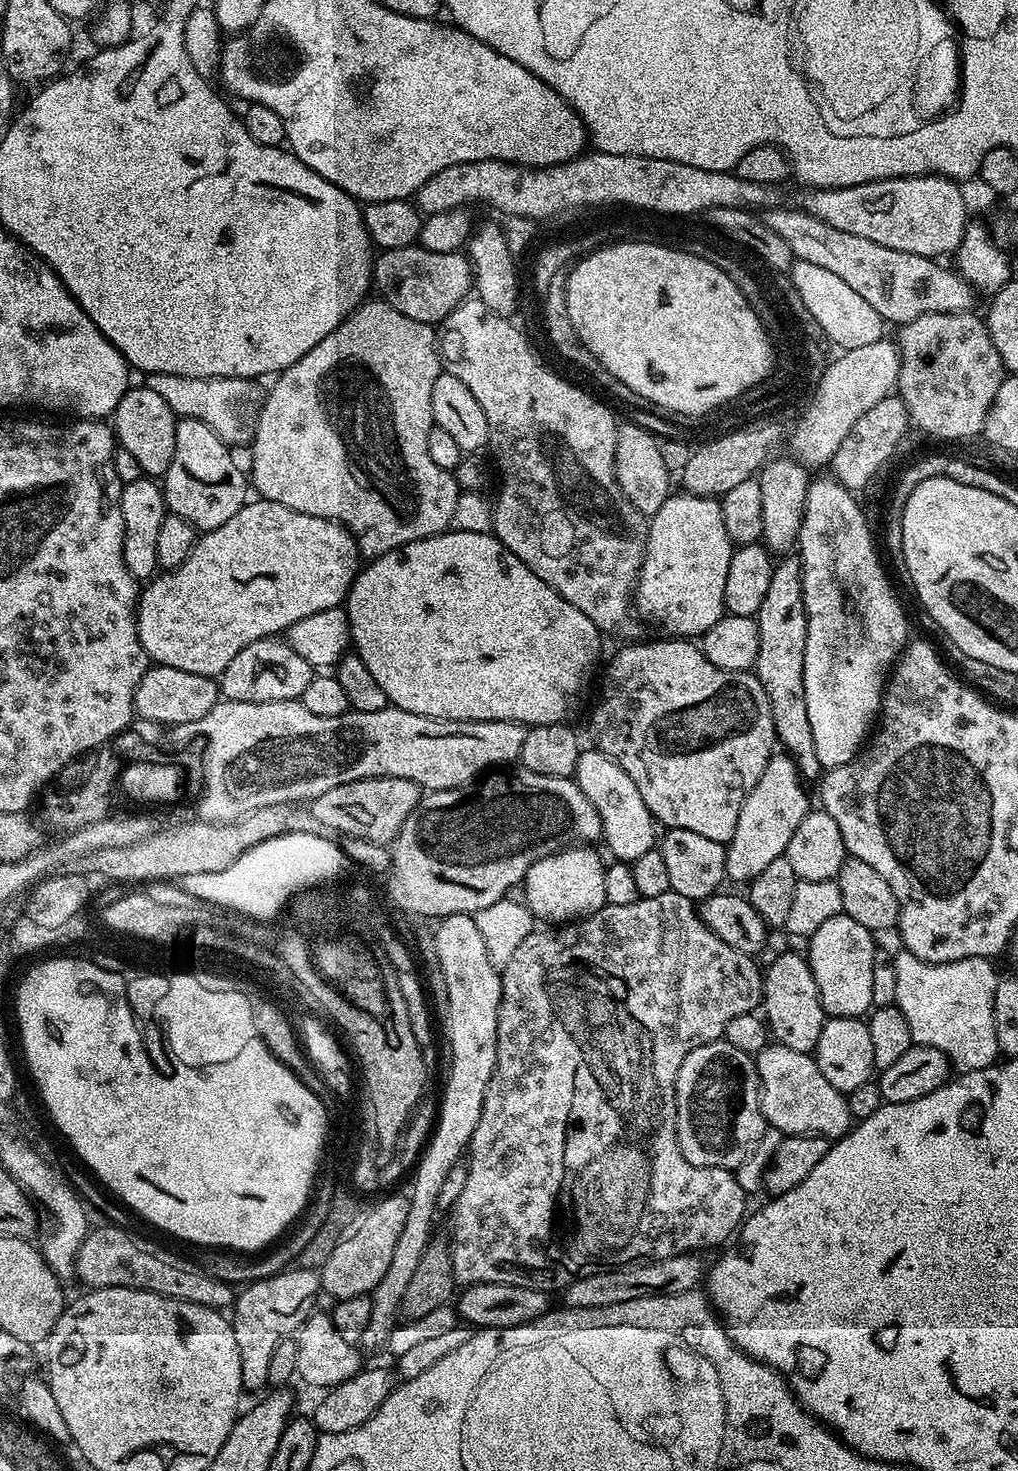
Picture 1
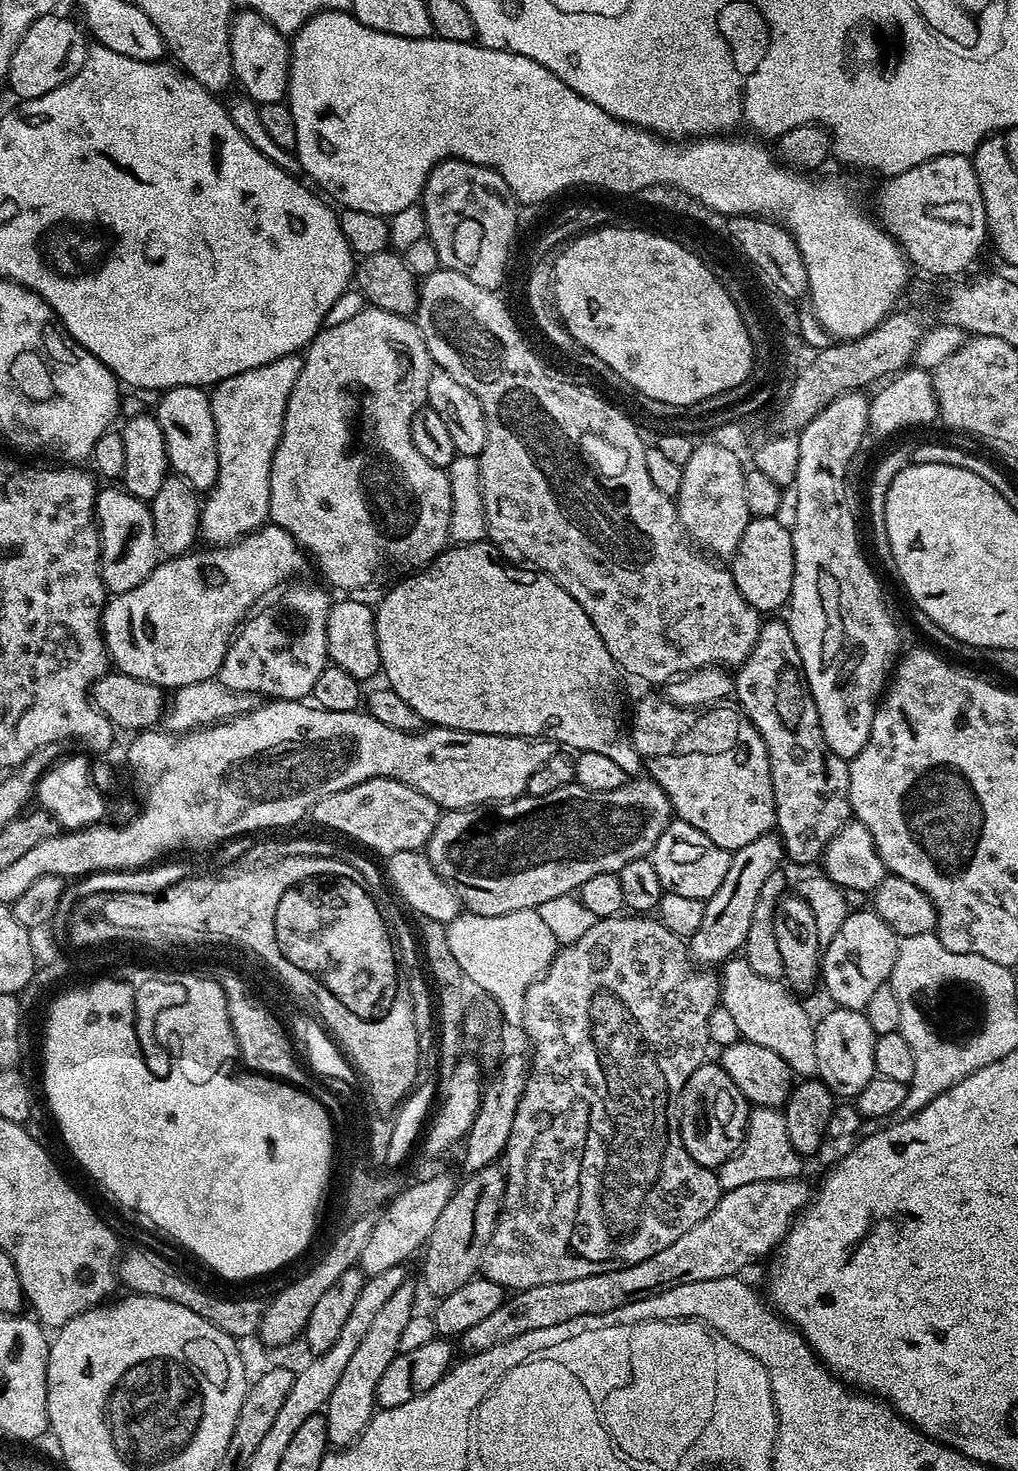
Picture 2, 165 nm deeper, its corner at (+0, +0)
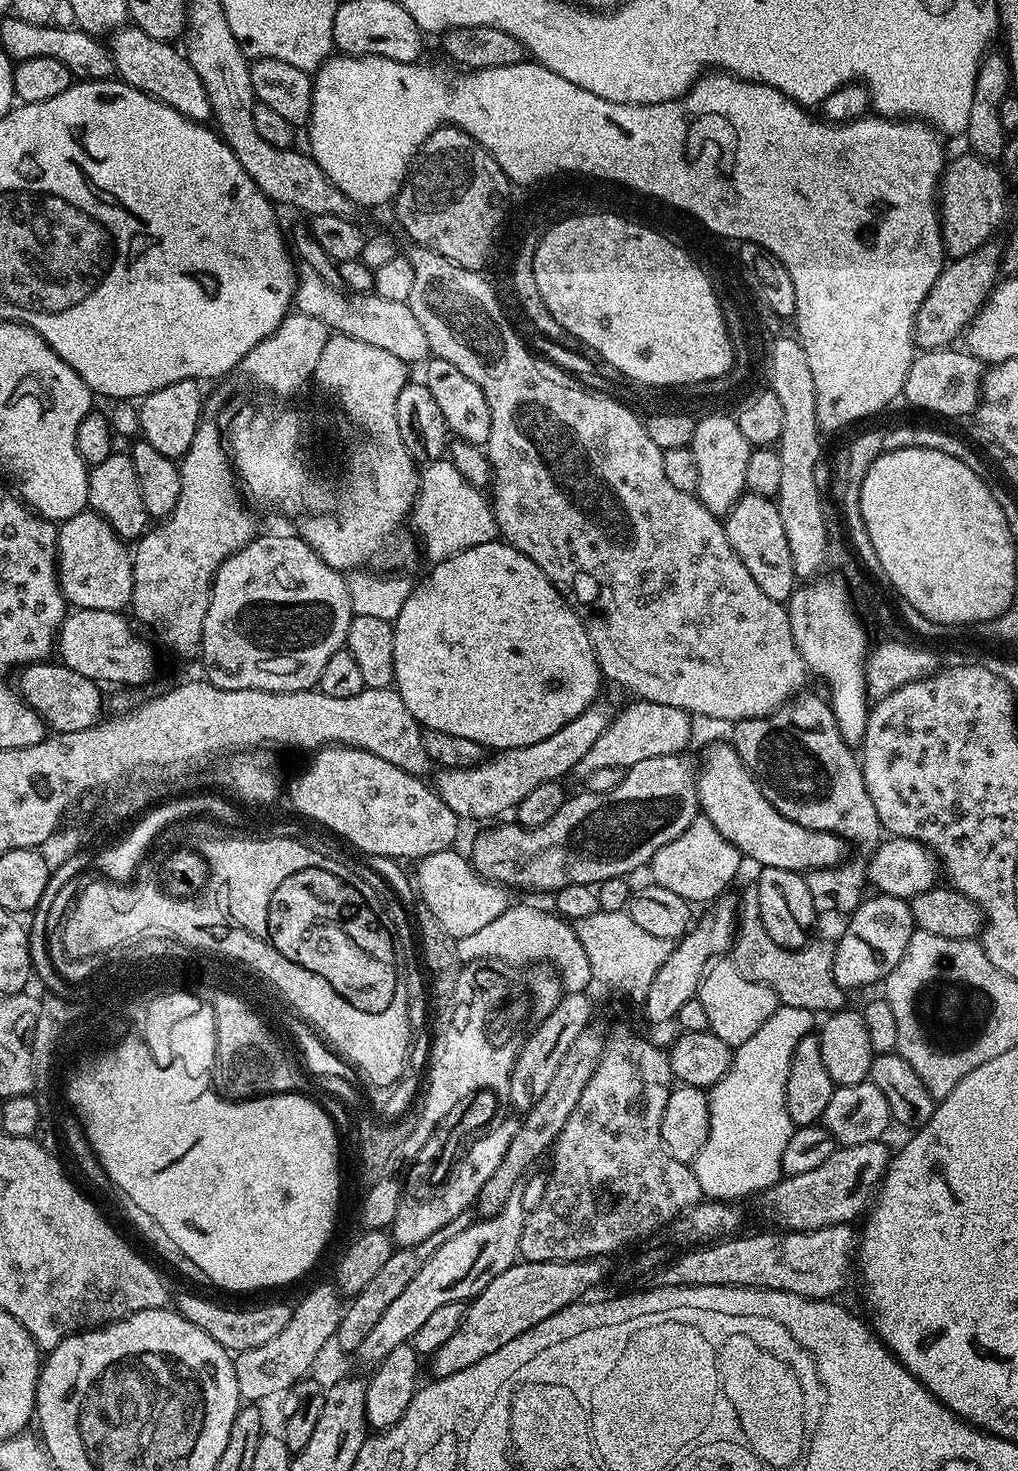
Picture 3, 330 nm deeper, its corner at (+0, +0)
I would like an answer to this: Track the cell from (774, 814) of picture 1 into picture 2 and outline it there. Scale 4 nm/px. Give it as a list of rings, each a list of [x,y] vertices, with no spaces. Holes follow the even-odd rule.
[[[776,834],[754,838],[748,846],[742,846],[732,853],[730,870],[726,870],[722,886],[718,886],[718,890],[714,890],[714,894],[705,903],[702,924],[687,941],[691,959],[697,965],[723,965],[743,949],[746,930],[750,930],[750,918],[754,918],[754,902],[758,902],[762,882],[766,882],[766,878],[770,878],[770,874],[781,867],[780,859],[783,861],[785,856],[783,843]]]

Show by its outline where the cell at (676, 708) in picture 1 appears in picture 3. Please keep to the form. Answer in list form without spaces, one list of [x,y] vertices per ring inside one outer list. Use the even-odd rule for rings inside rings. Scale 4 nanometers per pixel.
[[[731,743],[706,745],[700,768],[696,777],[700,812],[710,818],[714,826],[718,826],[718,834],[733,844],[741,857],[748,859],[749,856],[760,868],[777,868],[801,874],[819,868],[838,868],[845,863],[844,837],[798,826],[798,822],[782,815],[766,798],[766,794],[762,794],[760,783]]]

